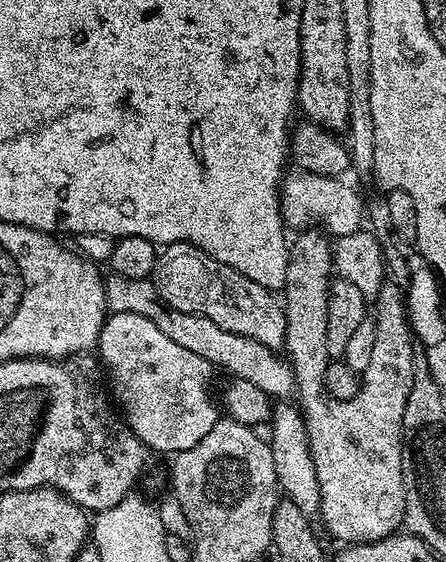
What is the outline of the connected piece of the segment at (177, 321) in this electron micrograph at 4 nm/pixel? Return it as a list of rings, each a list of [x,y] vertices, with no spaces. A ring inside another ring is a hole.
[[[112,274],[107,277],[104,293],[112,312],[133,312],[142,314],[142,318],[150,318],[150,322],[154,322],[154,326],[158,326],[158,330],[162,330],[166,338],[174,338],[178,346],[186,346],[186,350],[198,354],[198,358],[207,361],[209,365],[228,370],[228,374],[235,379],[254,383],[276,400],[288,400],[295,395],[295,376],[289,361],[273,349],[262,346],[260,342],[222,330],[216,323],[211,322],[210,318],[193,312],[176,312],[169,308],[156,292],[151,279],[128,280],[125,276]]]

